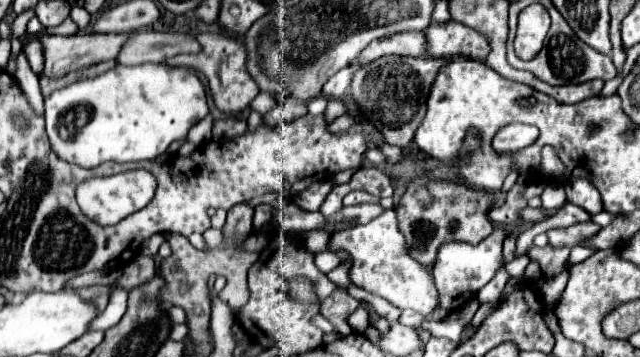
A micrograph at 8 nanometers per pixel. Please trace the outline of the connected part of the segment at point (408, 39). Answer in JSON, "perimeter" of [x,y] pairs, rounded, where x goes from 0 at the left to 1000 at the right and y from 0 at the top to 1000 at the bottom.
{"perimeter":[[[631,87],[619,92],[591,115],[581,115],[559,160],[563,182],[572,182],[591,160],[600,154],[641,154],[641,160],[659,160],[666,154],[666,109],[659,87]]]}

